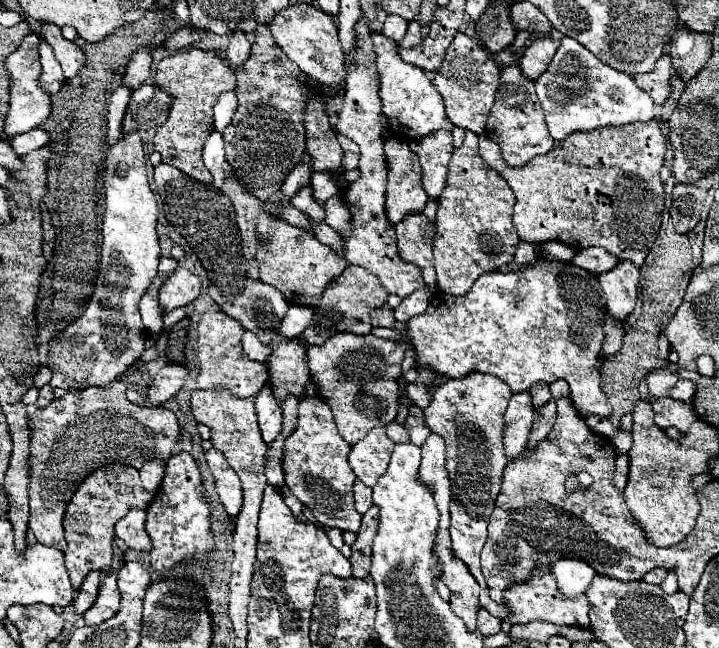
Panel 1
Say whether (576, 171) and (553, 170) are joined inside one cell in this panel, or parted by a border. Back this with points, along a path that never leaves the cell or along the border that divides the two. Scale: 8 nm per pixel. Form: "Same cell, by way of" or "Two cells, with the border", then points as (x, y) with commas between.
Same cell, by way of (554, 166)

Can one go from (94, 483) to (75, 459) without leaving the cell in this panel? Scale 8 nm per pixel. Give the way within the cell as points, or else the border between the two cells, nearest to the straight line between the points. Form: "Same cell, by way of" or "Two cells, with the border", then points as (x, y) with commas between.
Two cells, with the border (64, 529), (62, 521), (65, 510), (81, 482), (91, 472), (101, 468), (101, 466), (105, 466), (105, 464), (112, 463), (128, 464), (140, 470)

